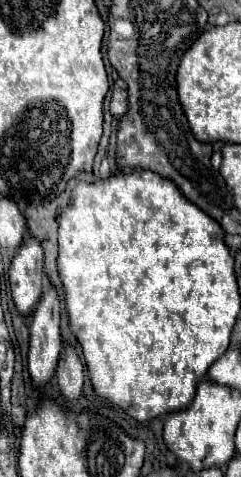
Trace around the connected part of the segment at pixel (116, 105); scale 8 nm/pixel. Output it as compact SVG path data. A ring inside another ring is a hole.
M119 78L113 86L113 98L111 98L111 114L113 116L123 116L127 112L127 84ZM123 86L125 86L125 106L123 106Z

